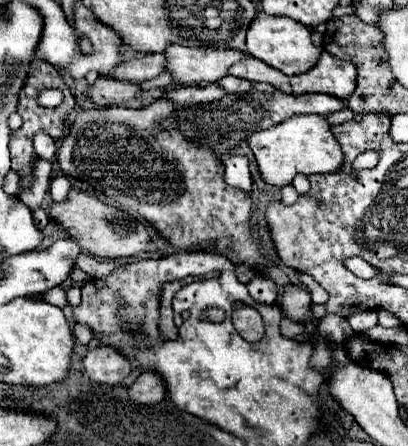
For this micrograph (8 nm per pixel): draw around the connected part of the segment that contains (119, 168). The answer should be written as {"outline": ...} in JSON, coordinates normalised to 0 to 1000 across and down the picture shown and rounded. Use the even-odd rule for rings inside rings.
{"outline":[[[407,220],[353,242],[201,247],[186,256],[167,305],[147,318],[137,363],[157,390],[245,426],[294,466],[343,475],[424,552],[471,563],[488,549],[554,570],[578,596],[603,592],[627,610],[657,601],[613,525],[618,444],[549,408],[549,368],[525,354],[515,332],[471,323],[436,291],[387,291],[387,274],[422,260],[422,251],[426,238]]]}

